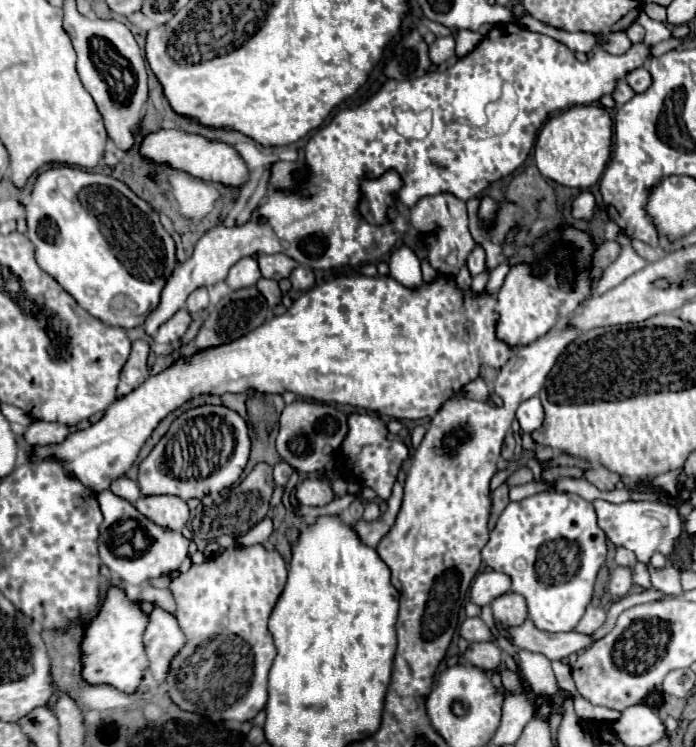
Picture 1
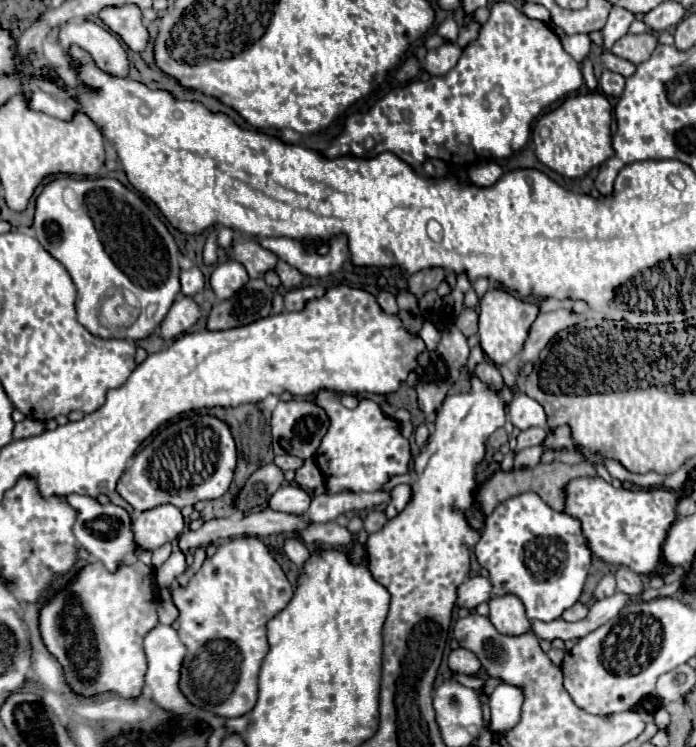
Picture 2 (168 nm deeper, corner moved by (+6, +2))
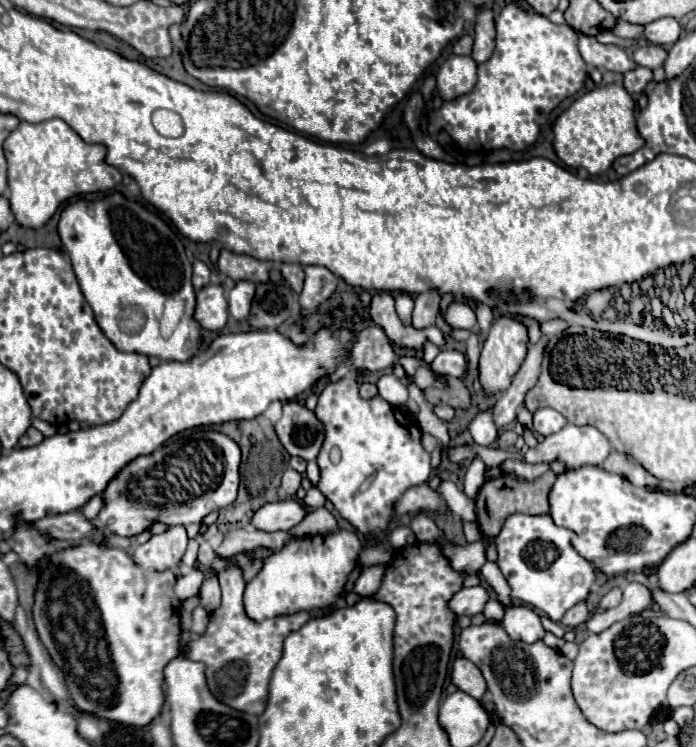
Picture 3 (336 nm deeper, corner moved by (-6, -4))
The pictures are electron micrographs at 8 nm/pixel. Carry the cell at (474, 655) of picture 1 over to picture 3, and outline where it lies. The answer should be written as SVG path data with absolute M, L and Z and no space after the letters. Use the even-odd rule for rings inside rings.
M458 658L452 666L452 682L464 690L466 694L472 694L474 698L482 698L486 694L486 682L484 682L484 676L480 672L480 668L466 660L466 658Z

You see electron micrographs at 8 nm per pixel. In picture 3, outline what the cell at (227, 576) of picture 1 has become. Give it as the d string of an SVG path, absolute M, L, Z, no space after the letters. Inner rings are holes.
M232 564L230 568L218 572L218 580L222 588L222 604L210 614L206 632L198 640L190 642L188 656L206 664L206 682L216 700L234 710L260 716L268 700L270 674L282 654L284 636L298 630L310 618L310 614L300 610L296 614L274 616L268 622L254 622L244 610L246 580L242 568Z

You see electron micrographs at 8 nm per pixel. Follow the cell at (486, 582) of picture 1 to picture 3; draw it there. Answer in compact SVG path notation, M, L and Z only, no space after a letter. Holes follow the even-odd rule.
M474 586L474 588L462 588L458 594L454 594L454 598L450 600L450 610L466 616L474 616L480 614L486 606L486 602L490 600L490 594L484 586Z

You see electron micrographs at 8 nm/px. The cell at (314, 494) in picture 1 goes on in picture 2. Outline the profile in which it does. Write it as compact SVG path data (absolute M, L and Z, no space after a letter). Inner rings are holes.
M284 484L278 492L274 492L268 500L268 508L274 512L288 512L288 514L304 514L310 506L310 494L302 490L298 484Z

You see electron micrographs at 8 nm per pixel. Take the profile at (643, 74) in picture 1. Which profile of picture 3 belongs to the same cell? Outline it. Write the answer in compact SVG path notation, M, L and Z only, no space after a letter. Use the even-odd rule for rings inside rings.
M580 36L578 50L586 60L586 64L596 68L606 68L610 72L620 72L620 74L626 74L636 68L636 62L622 48L600 44L592 36Z

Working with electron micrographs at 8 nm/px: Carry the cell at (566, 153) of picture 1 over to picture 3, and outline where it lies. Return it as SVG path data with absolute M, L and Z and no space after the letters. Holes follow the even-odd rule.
M616 84L590 90L576 98L554 122L554 152L570 168L584 168L590 176L598 176L610 170L618 156L634 154L644 142L636 134L634 100Z

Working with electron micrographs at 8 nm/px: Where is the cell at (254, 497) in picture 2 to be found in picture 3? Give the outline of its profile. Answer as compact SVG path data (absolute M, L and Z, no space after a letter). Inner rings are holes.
M288 468L288 470L284 472L284 476L282 476L282 482L280 482L282 492L284 492L286 496L296 496L296 490L300 488L300 480L302 480L302 476L296 474L296 470Z

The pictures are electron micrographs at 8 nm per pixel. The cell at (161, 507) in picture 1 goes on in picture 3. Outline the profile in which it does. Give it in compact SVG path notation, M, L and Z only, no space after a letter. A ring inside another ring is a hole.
M170 526L164 534L154 534L134 552L134 562L150 570L166 570L180 564L186 550L188 534L184 526Z

